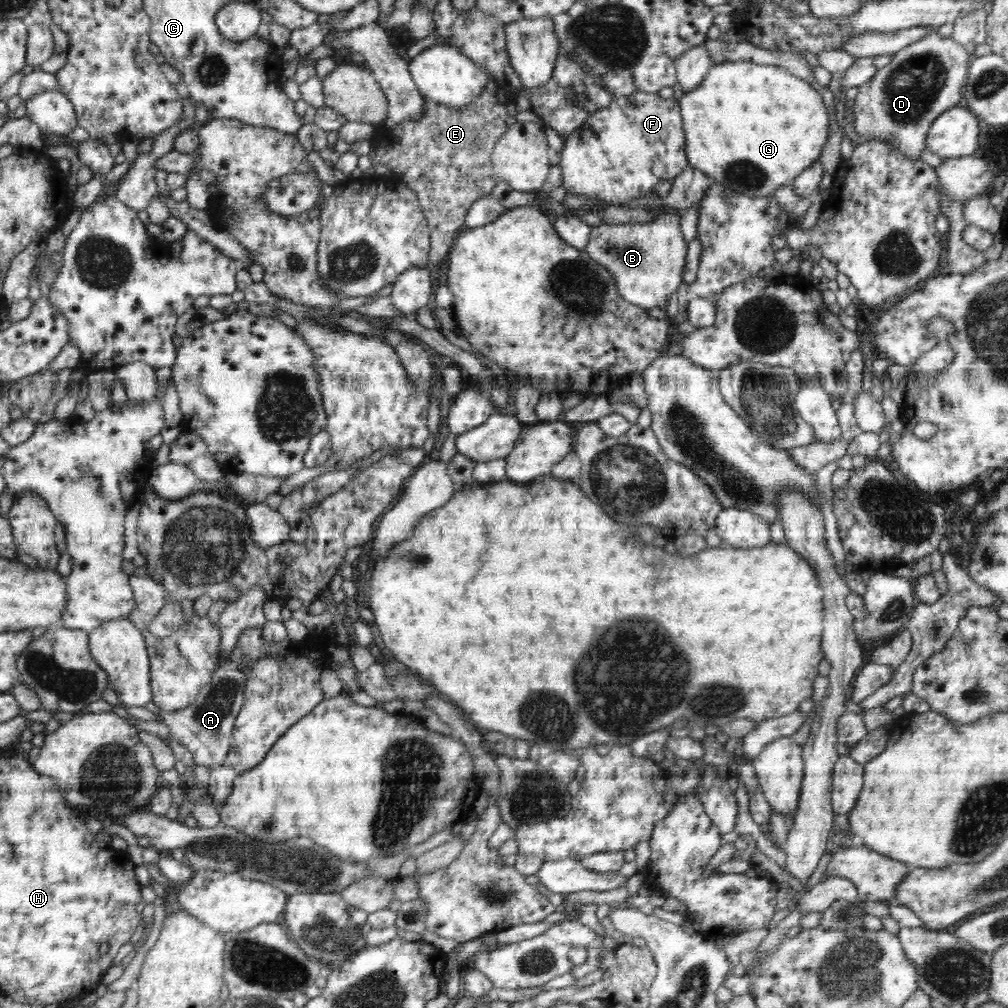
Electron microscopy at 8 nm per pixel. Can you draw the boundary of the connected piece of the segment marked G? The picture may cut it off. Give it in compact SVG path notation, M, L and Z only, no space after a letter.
M721 62L720 64L713 64L706 73L706 76L702 79L702 82L696 86L696 88L684 92L683 97L679 100L679 107L685 133L687 164L701 170L710 178L714 178L716 183L720 183L726 189L749 197L772 195L778 187L792 185L794 179L804 171L805 168L811 167L814 162L818 161L829 133L829 115L824 105L822 95L820 95L808 81L790 74L787 70L779 66L759 65L754 64L754 62Z

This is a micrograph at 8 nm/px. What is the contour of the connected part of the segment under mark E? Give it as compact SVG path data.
M484 89L470 104L451 107L425 99L421 117L392 126L375 126L369 140L369 158L374 166L388 164L391 173L400 174L406 187L418 195L422 212L430 229L428 268L438 268L449 256L456 237L466 228L468 209L483 196L490 195L499 176L493 169L491 154L496 141L507 132L506 120L512 107L498 101L495 93Z

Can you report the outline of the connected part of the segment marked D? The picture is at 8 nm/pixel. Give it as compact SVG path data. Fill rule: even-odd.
M930 32L928 36L908 44L906 48L892 54L892 60L863 85L854 101L853 113L855 116L855 129L864 141L878 140L890 143L894 149L900 150L904 155L920 159L920 153L927 148L927 135L930 132L935 118L962 104L961 90L968 78L970 66L970 52L966 47L956 42L952 37L942 37L938 32Z

